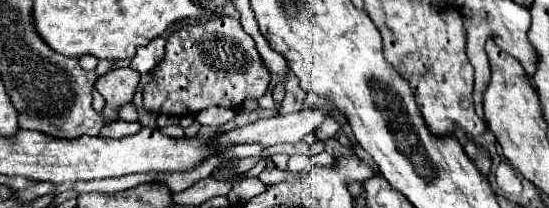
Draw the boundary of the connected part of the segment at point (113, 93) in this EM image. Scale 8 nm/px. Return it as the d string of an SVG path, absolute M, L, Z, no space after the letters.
M126 67L114 69L98 79L96 89L106 101L106 107L102 109L102 117L106 117L106 123L114 123L120 119L118 111L122 105L132 101L138 81L140 81L140 73Z

